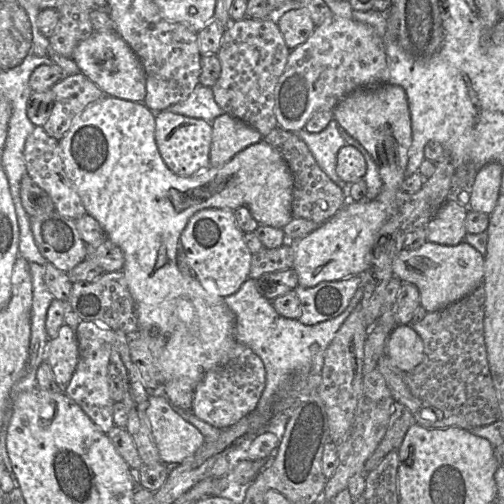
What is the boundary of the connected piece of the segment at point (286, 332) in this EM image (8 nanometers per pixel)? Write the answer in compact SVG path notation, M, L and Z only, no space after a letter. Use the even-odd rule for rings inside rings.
M249 277L237 292L224 297L235 317L236 341L250 348L262 360L265 368L265 389L253 412L255 416L263 418L262 430L268 429L278 418L288 419L305 395L318 392L327 348L363 295L364 285L361 282L349 305L340 315L314 325L305 325L296 319L280 316L271 301L259 293L255 279ZM295 373L301 376L300 380L294 385L287 384L288 378Z

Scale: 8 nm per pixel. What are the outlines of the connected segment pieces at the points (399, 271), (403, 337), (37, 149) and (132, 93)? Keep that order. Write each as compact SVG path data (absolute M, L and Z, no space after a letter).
M427 241L416 250L403 248L393 261L394 276L417 286L427 312L441 310L472 293L483 283L484 273L485 257L467 242L441 245Z
M409 324L397 325L387 339L387 354L402 372L409 372L424 359L424 344Z
M35 126L27 137L24 156L28 175L51 197L59 214L72 220L86 214L81 198L65 172L59 141L49 136L43 126Z
M94 31L75 48L72 59L81 72L94 82L106 95L143 102L146 96L144 67L127 42L116 32Z

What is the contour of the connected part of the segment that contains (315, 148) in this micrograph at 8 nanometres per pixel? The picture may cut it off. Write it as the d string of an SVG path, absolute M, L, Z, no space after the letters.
M332 119L327 127L319 133L310 133L304 128L297 132L306 143L319 167L326 175L343 190L346 199L349 198L349 186L336 173L338 151L346 144L338 130L338 123Z

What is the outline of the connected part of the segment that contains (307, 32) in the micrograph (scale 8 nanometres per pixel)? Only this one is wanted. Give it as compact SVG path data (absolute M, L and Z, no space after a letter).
M298 7L276 15L277 25L290 50L303 44L315 29L315 24L307 8Z

